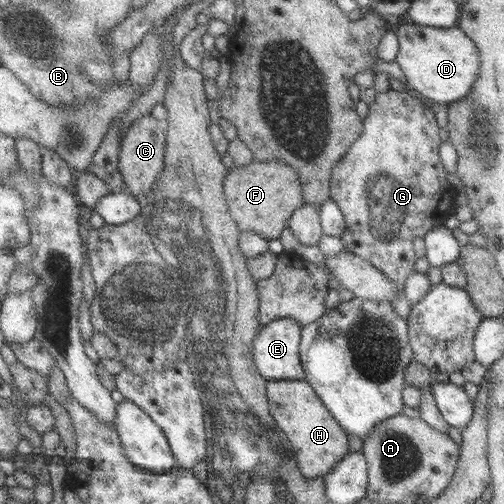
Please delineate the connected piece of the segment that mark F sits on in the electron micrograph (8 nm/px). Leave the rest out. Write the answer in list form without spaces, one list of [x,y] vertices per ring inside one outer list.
[[[281,160],[271,162],[253,161],[248,165],[234,165],[227,175],[225,181],[225,192],[228,197],[228,204],[241,232],[258,232],[263,238],[275,240],[281,238],[283,230],[290,228],[293,213],[305,204],[304,189],[300,180],[301,174],[297,168]]]

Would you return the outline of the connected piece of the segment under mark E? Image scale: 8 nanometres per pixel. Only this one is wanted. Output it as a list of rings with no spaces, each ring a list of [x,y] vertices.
[[[293,318],[277,319],[261,327],[255,339],[255,360],[257,368],[268,381],[306,380],[307,371],[305,371],[300,351],[303,330],[304,326]]]

